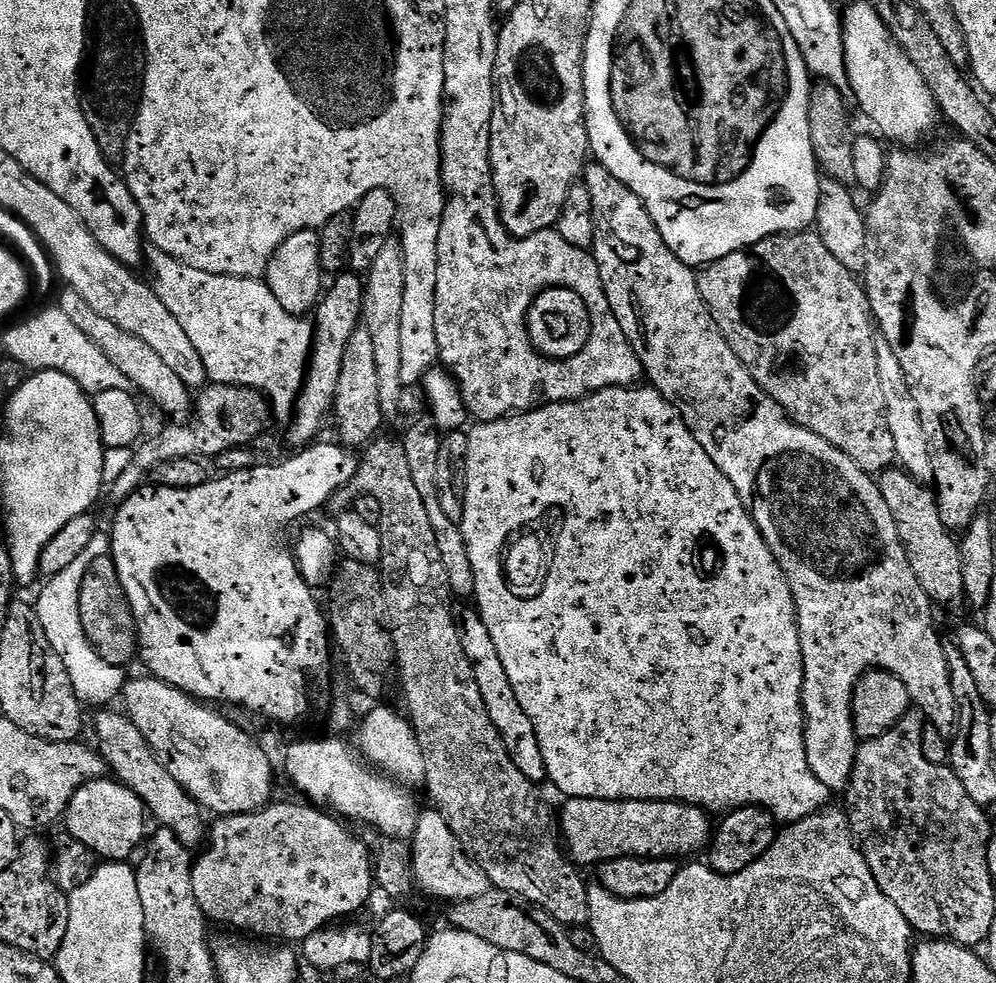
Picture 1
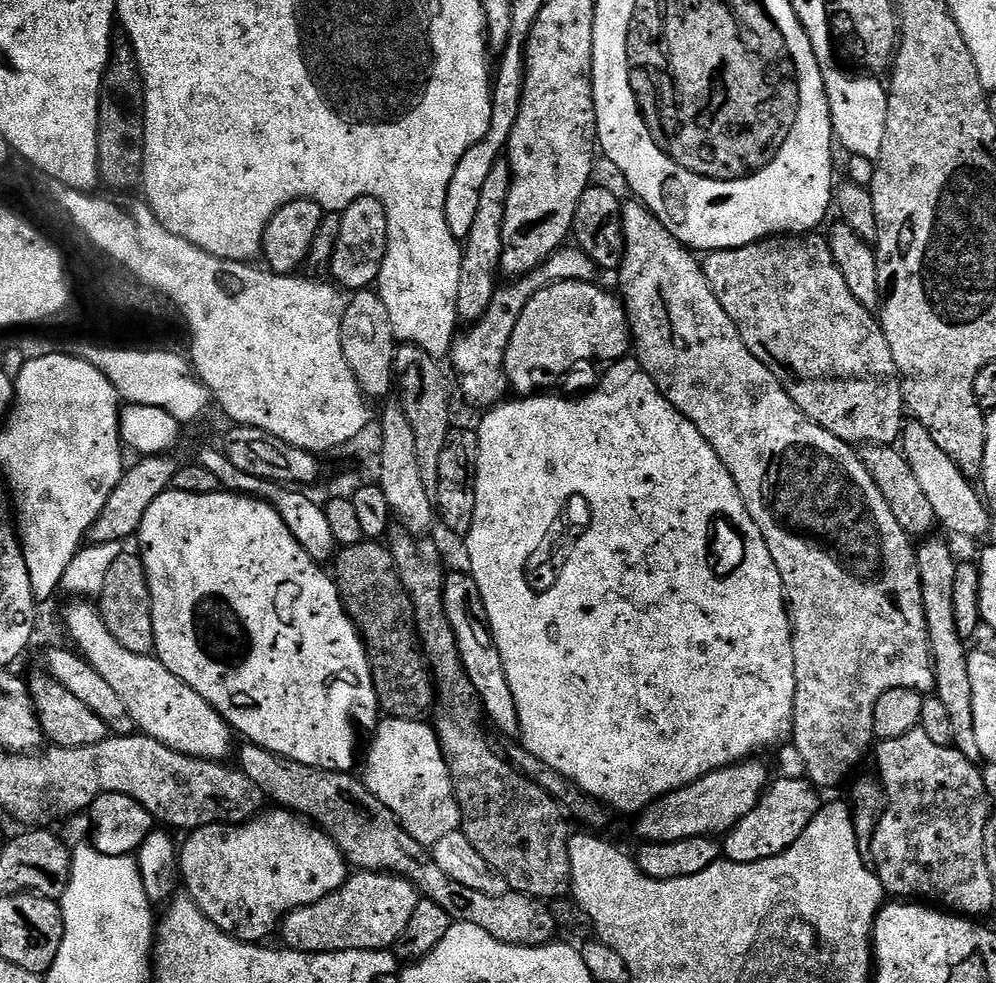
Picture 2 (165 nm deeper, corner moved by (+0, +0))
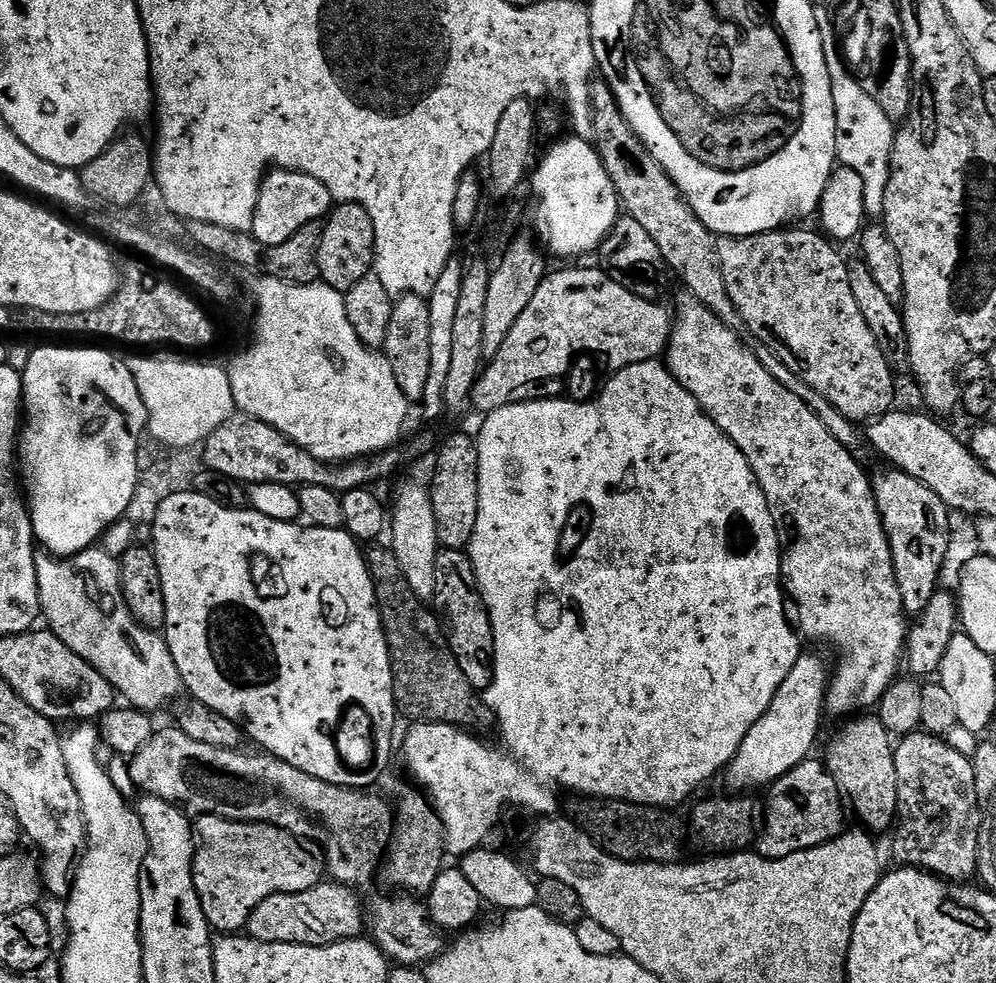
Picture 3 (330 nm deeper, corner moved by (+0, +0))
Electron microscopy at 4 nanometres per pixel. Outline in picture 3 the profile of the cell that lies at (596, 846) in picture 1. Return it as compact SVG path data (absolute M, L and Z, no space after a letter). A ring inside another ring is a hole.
M800 655L798 662L794 662L794 670L790 670L782 686L778 686L774 702L770 702L766 714L750 726L750 734L742 738L742 746L727 766L726 777L733 793L748 794L753 791L751 788L770 786L813 755L812 747L820 736L820 723L826 717L824 693L829 683L830 668L824 665L822 657Z

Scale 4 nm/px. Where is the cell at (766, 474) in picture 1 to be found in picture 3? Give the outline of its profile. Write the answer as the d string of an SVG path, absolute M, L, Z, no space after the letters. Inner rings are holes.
M689 294L681 295L676 300L676 308L674 307L672 333L668 336L668 347L666 349L666 357L668 356L666 367L672 373L673 378L692 395L695 407L697 409L701 408L716 423L715 431L721 436L730 438L730 442L734 442L734 446L738 446L738 450L742 450L750 470L754 470L754 474L758 478L758 486L762 486L762 494L766 494L766 502L770 506L770 514L774 518L774 526L778 530L778 538L780 539L780 579L785 593L790 594L791 603L792 600L796 603L796 612L800 615L800 624L798 620L799 635L805 641L821 640L822 643L829 644L836 651L837 658L840 659L836 664L836 668L834 664L828 691L824 693L825 709L831 715L833 712L836 716L844 716L843 718L852 718L857 714L867 713L879 705L882 694L898 679L899 672L896 671L902 668L908 639L908 628L904 626L902 628L864 628L864 624L888 624L896 615L901 615L902 612L899 599L893 598L891 595L889 595L890 597L884 596L884 592L891 593L895 589L896 575L894 574L894 562L890 554L890 542L886 538L886 530L882 526L882 518L872 493L872 481L869 473L864 473L860 469L859 462L854 458L856 456L847 448L843 448L831 436L830 431L822 426L822 422L815 417L814 412L810 410L810 406L806 406L806 403L802 402L797 395L786 390L782 383L778 382L769 371L762 368L762 362L755 356L753 349L745 343L740 334L724 325L698 298Z

